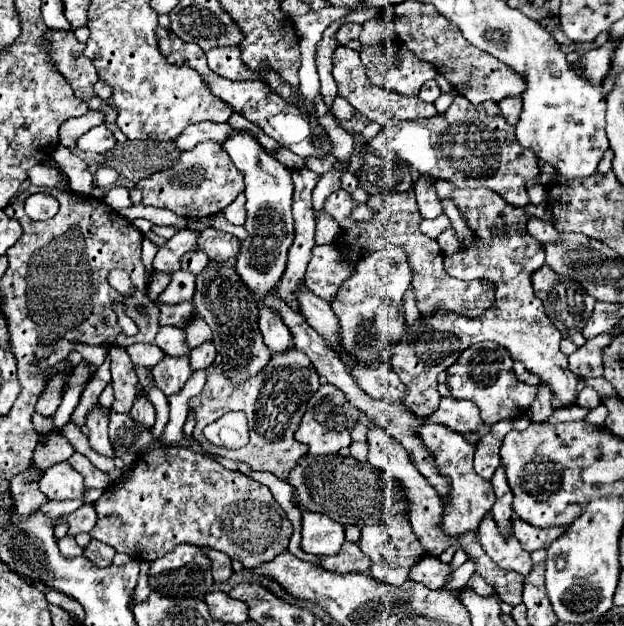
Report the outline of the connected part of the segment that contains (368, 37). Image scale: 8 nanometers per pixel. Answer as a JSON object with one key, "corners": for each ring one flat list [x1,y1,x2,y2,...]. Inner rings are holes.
{"corners":[[374,18,374,20,368,20,364,22,364,30,360,34,360,42,366,44,366,46,380,46,384,40,388,38,398,38,392,24,380,20,380,18]]}

